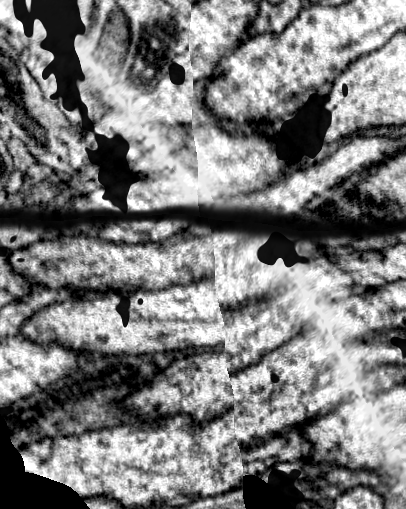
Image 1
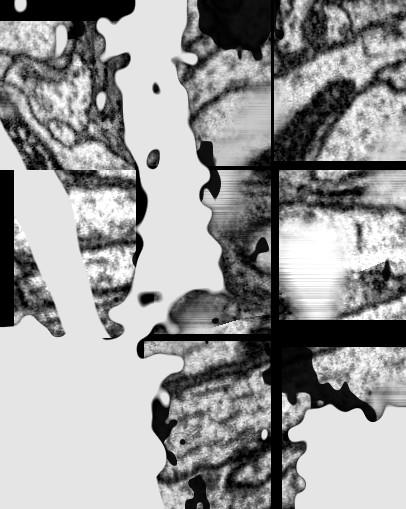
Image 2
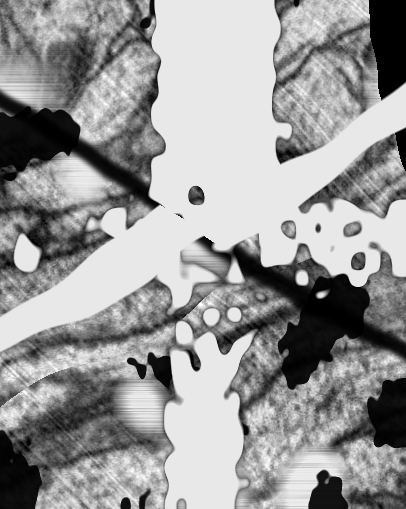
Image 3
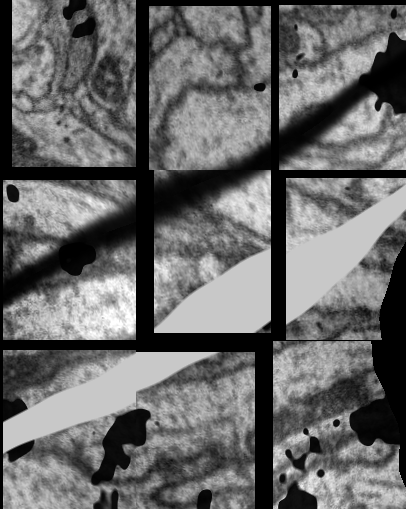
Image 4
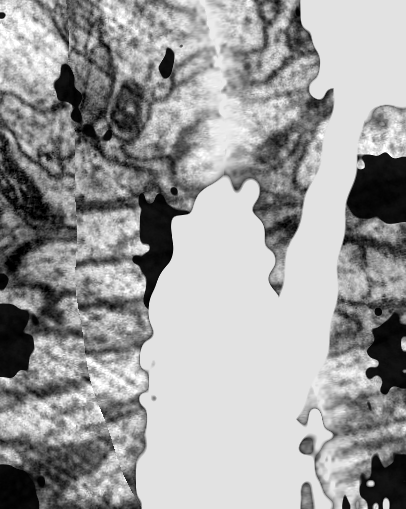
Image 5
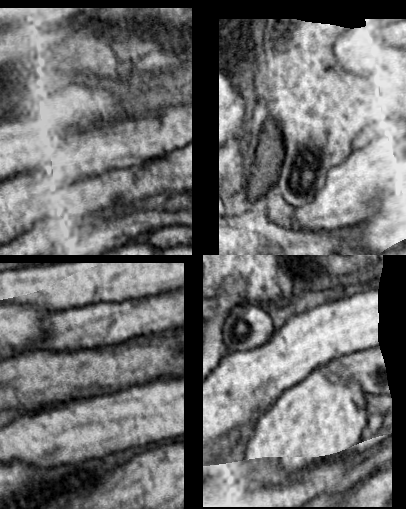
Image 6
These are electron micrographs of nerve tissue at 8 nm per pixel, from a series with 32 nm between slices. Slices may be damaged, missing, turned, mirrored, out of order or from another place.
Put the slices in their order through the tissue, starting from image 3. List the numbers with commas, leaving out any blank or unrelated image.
3, 1, 6, 5, 4, 2

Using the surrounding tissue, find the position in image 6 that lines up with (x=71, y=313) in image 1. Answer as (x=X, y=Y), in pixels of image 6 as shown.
(x=30, y=427)

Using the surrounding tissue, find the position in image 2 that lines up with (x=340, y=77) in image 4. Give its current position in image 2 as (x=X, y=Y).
(x=363, y=53)

